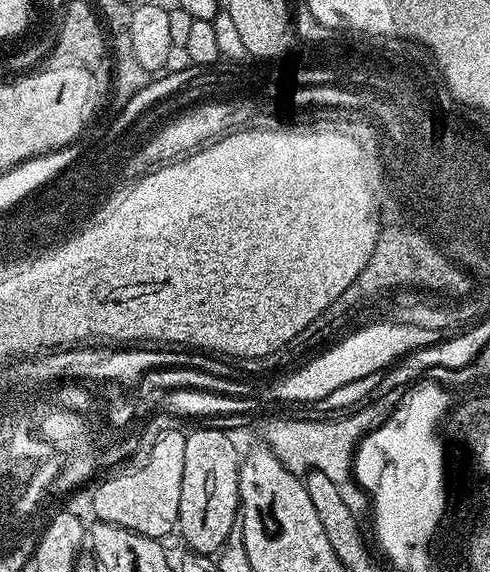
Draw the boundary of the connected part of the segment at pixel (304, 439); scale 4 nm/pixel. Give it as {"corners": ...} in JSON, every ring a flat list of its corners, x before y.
{"corners":[[381,392,376,398,362,403,356,410,342,415,341,417,345,416,342,420,331,420,335,418,317,418,321,420,277,420,266,430,266,441,264,440,264,443,267,445,269,451,277,455,279,462,285,465,286,468,289,468,290,471,301,474,306,470,316,470,325,474,331,482,345,486,345,483,351,480,351,469,358,444,393,413,398,399,397,392]]}

